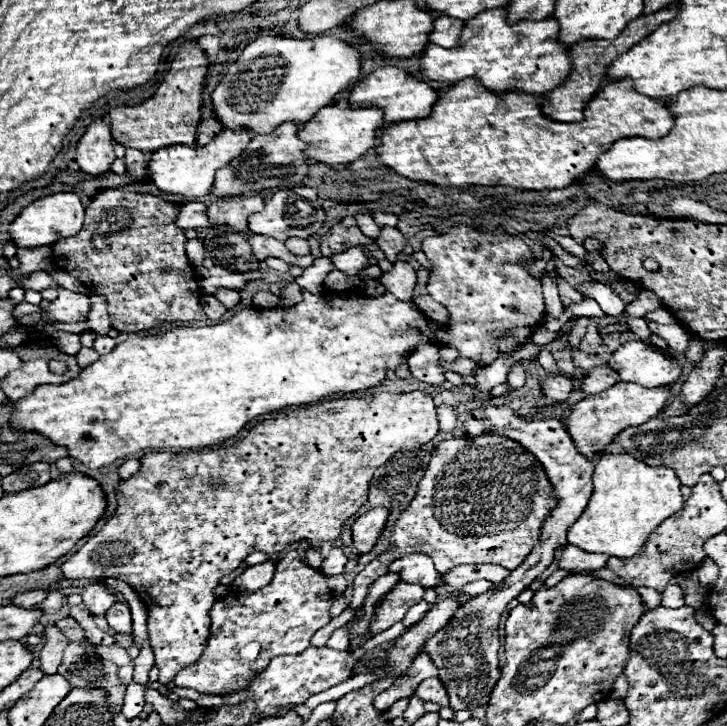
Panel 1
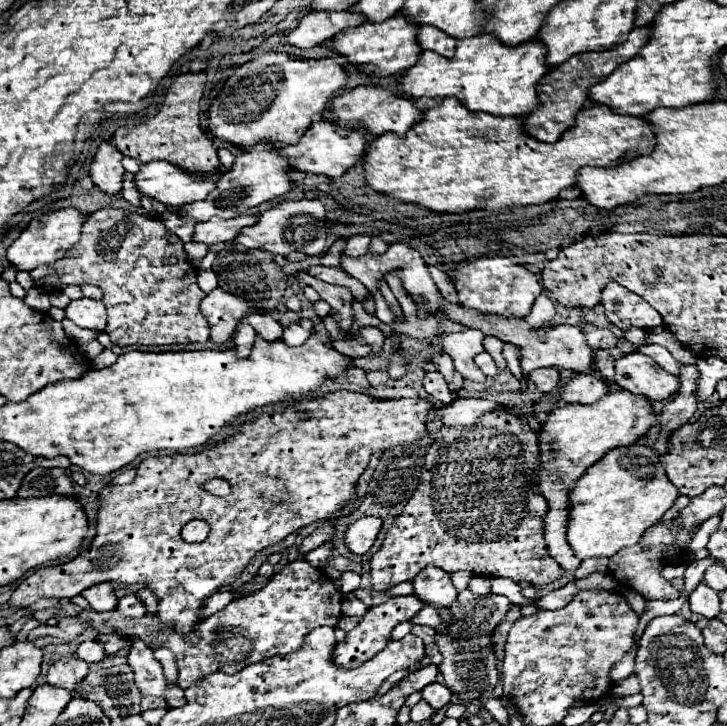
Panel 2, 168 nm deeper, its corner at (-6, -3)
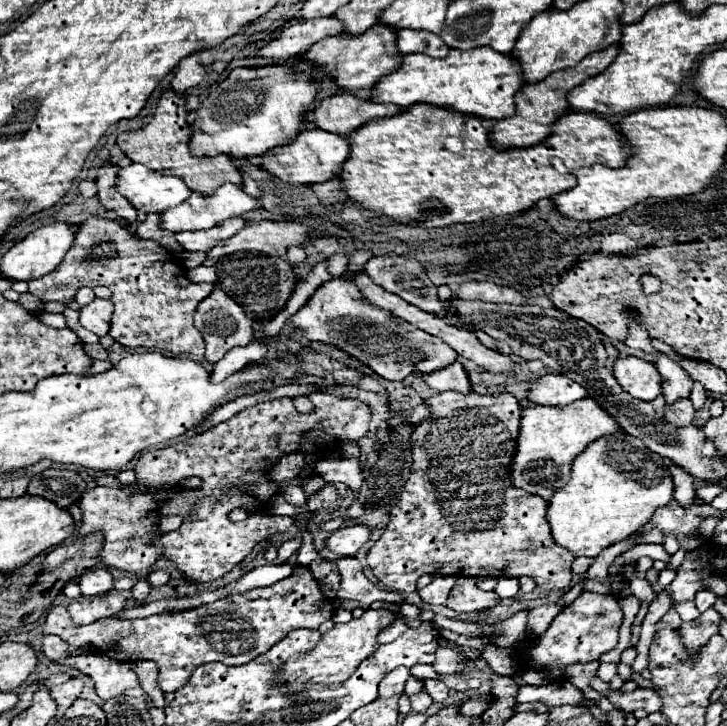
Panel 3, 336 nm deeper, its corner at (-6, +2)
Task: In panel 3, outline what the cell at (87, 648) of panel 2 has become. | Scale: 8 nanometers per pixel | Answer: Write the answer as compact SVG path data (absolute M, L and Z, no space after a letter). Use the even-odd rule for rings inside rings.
M44 635L42 639L42 653L48 657L48 659L62 659L68 655L68 645L62 643L60 637L54 637L54 635Z

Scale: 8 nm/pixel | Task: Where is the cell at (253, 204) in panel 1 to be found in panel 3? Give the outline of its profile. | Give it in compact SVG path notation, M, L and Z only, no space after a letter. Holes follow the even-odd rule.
M230 217L226 221L222 221L220 225L214 225L210 229L202 229L202 231L182 231L176 233L176 241L182 245L184 251L202 251L208 253L214 245L218 245L220 241L234 237L234 233L238 233L238 229L242 229L246 225L246 221L242 217Z

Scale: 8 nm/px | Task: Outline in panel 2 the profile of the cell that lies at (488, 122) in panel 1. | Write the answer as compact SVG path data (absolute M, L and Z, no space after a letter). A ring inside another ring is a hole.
M444 98L436 108L424 112L422 122L414 124L402 138L394 132L376 136L366 150L364 170L366 182L402 202L420 204L432 212L468 212L484 208L490 212L504 212L512 206L544 204L556 200L560 190L576 184L576 174L582 166L614 166L618 160L630 160L654 150L654 126L640 116L616 114L606 104L582 108L576 114L574 128L566 130L558 142L540 142L524 132L522 118L504 118L484 112L466 110L456 98Z

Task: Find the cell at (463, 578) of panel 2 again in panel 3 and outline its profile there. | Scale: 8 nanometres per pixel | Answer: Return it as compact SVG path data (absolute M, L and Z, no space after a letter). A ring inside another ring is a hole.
M438 575L438 577L434 577L434 581L430 585L426 585L424 589L418 589L418 595L424 603L442 605L442 603L446 603L454 581L456 581L456 577L452 577L452 575L448 575L448 577Z

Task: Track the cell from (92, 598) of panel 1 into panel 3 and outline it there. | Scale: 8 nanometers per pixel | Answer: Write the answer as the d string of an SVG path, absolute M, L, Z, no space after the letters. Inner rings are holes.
M94 567L94 569L88 569L86 573L82 573L78 583L80 583L82 595L98 597L98 595L104 595L112 589L114 577L106 567Z

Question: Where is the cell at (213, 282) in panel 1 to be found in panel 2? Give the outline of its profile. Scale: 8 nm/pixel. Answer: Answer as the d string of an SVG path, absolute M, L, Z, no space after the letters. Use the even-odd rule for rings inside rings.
M214 288L202 298L200 310L210 324L210 340L212 342L226 342L234 332L238 322L252 312L254 304L246 302L244 298L226 292L224 288Z

